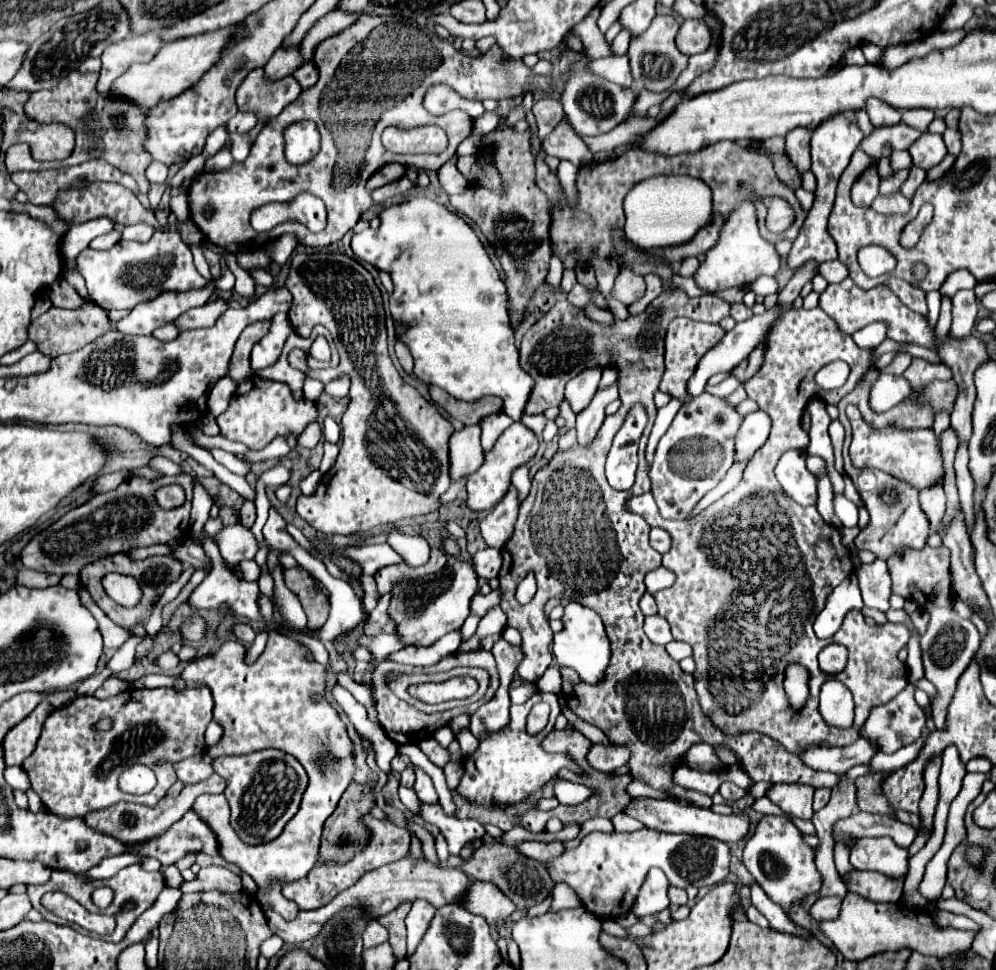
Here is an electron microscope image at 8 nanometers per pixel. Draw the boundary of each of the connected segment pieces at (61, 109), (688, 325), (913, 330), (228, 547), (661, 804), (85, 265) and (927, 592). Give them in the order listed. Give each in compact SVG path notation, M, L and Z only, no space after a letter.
M70 72L70 76L62 78L56 88L38 90L34 94L30 94L30 100L26 102L26 114L32 120L38 120L42 124L62 122L62 124L70 126L76 132L76 148L62 162L36 162L30 154L28 144L10 146L6 152L6 168L10 174L16 170L36 172L36 170L46 170L46 168L80 164L80 162L92 160L92 158L106 158L110 164L114 164L122 172L130 174L138 182L140 194L148 194L150 182L146 180L144 172L146 172L148 164L152 162L152 156L144 148L144 140L148 136L148 128L144 128L146 126L144 108L128 104L126 100L112 100L112 96L108 98L106 94L100 94L96 90L96 82L98 82L98 72L86 72L86 74Z
M676 318L672 320L672 324L668 326L666 332L666 372L662 376L660 382L660 390L670 394L672 398L678 398L682 404L690 402L692 396L688 394L688 380L696 370L698 360L724 336L722 328L718 324L702 324L702 322L694 322L694 320L686 320L686 318Z
M850 278L842 280L840 284L830 284L822 294L820 294L820 308L836 320L836 324L842 330L858 330L868 326L870 322L884 322L888 326L886 336L894 342L914 342L920 346L932 346L934 344L934 330L928 326L926 316L910 312L894 292L890 292L888 286L876 286L872 290L862 290L858 288Z
M232 524L232 526L224 526L218 534L208 534L208 532L200 532L200 534L190 534L190 540L194 544L202 544L204 538L212 538L218 544L220 556L226 562L238 564L240 560L252 560L260 548L256 536L252 534L252 530L244 524Z
M634 798L624 814L640 820L644 826L648 826L652 830L684 832L684 834L694 834L694 836L710 836L710 838L718 838L726 844L732 844L732 842L738 842L738 840L746 838L746 834L750 830L750 824L752 824L746 814L722 816L722 814L714 814L712 810L698 808L694 804L674 802L674 800L652 800L652 798Z
M156 232L148 242L128 242L120 240L114 248L98 252L92 248L86 248L78 256L78 270L86 280L88 296L102 306L104 310L132 310L136 304L152 300L158 296L158 292L182 292L192 288L202 288L210 282L215 284L215 289L233 290L235 277L226 264L228 252L221 249L220 267L221 277L204 280L192 260L190 248L182 242L182 238L176 232Z
M926 546L918 552L892 556L888 560L888 570L892 576L894 594L922 602L930 612L930 624L920 640L920 646L922 646L922 662L924 662L926 678L938 688L938 700L934 700L932 704L934 724L938 730L944 730L946 708L954 696L958 678L962 676L962 672L966 670L966 666L970 664L972 656L980 646L980 634L970 620L960 618L950 608L950 550L948 548Z

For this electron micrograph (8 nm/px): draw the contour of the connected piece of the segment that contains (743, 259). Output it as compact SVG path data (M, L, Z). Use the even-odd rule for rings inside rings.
M742 204L742 208L734 210L730 214L730 220L726 220L718 244L706 254L706 260L700 264L694 280L700 288L708 292L722 292L728 288L752 284L758 276L764 274L774 276L778 268L780 268L778 252L758 232L754 204Z

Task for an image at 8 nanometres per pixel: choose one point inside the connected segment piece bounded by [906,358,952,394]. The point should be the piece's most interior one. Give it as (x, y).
(919, 373)

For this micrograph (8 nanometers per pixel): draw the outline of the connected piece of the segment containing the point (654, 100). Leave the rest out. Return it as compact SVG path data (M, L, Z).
M640 90L638 96L636 96L636 102L634 102L634 108L632 108L632 114L630 116L644 116L648 112L650 106L654 104L662 104L666 98L668 98L670 92L664 92L664 94L654 94L650 90Z

